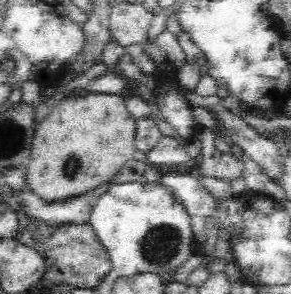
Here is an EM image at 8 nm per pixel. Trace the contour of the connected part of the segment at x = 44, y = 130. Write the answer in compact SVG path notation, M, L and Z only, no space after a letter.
M96 93L64 98L35 127L25 181L28 190L48 204L78 198L110 183L122 165L134 157L135 151L135 121L128 116L122 97Z

